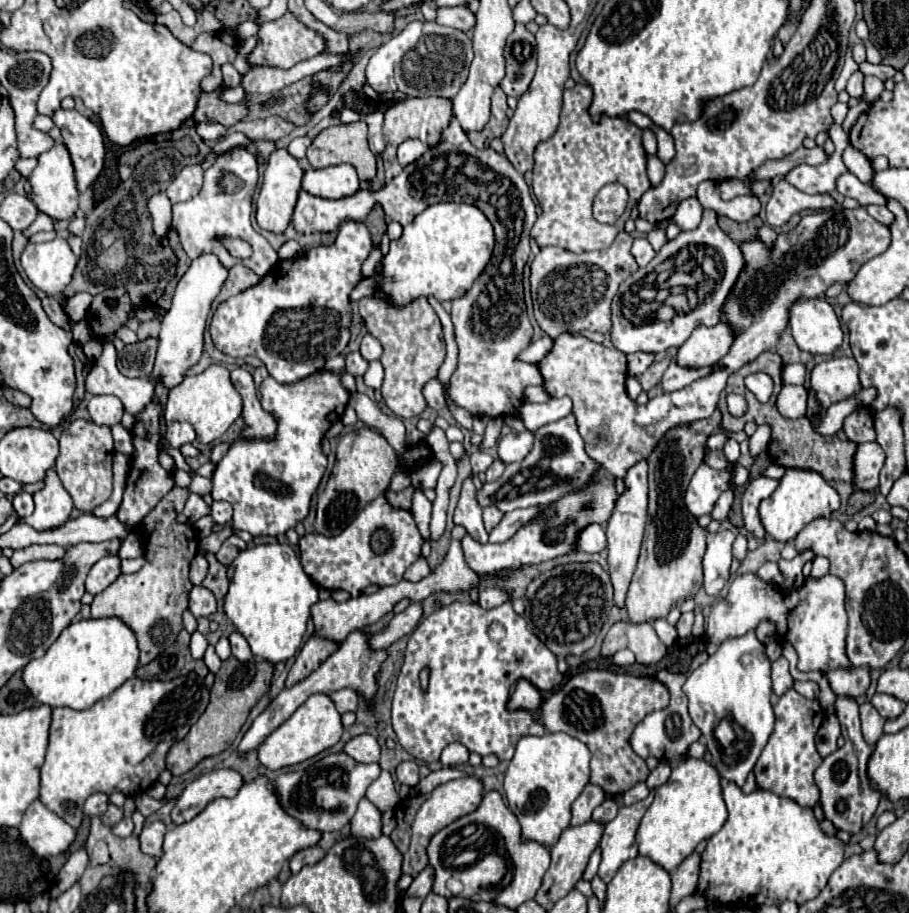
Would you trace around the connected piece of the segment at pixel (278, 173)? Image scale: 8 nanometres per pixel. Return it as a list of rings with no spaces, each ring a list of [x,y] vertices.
[[[275,149],[269,155],[269,163],[267,163],[267,169],[263,175],[261,193],[257,199],[257,225],[261,229],[281,235],[289,227],[295,203],[297,203],[297,193],[301,189],[301,177],[303,177],[303,169],[301,169],[299,161],[287,153],[287,149]]]

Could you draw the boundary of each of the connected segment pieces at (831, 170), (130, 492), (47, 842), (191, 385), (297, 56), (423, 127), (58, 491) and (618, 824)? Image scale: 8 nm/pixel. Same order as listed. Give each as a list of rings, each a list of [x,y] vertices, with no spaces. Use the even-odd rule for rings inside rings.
[[[833,153],[831,159],[821,165],[797,165],[785,175],[785,181],[803,193],[831,193],[835,189],[835,179],[845,171],[841,155]]]
[[[157,397],[151,399],[151,403],[135,415],[135,423],[131,427],[131,437],[133,437],[133,463],[131,463],[131,471],[129,471],[129,479],[127,479],[127,487],[123,493],[123,503],[117,511],[117,519],[127,527],[127,529],[135,529],[141,519],[173,489],[175,481],[173,475],[169,471],[165,471],[157,459],[159,451],[161,451],[161,435],[159,435],[159,427],[161,427],[161,415],[163,415],[163,407],[159,403]]]
[[[39,799],[27,807],[19,831],[25,843],[39,857],[59,855],[75,839],[75,829],[57,813],[47,809]]]
[[[211,365],[203,373],[185,377],[183,383],[169,391],[169,399],[165,405],[165,421],[187,421],[193,425],[197,433],[197,441],[201,445],[209,445],[219,439],[231,423],[241,415],[241,395],[229,381],[229,369],[223,365]]]
[[[287,11],[283,17],[279,17],[275,21],[257,21],[257,25],[259,25],[259,31],[257,31],[259,43],[247,55],[249,65],[267,65],[267,67],[291,69],[299,61],[313,59],[315,55],[323,53],[323,49],[327,47],[327,39],[321,33],[317,33],[315,29],[309,29],[307,25],[303,25],[291,11]]]
[[[408,97],[385,111],[383,135],[385,135],[385,141],[395,145],[395,147],[401,145],[405,139],[411,139],[411,137],[415,137],[415,139],[427,143],[429,147],[433,147],[433,145],[439,143],[441,133],[447,129],[451,117],[453,117],[453,111],[451,111],[451,101],[449,99],[443,97]]]
[[[49,469],[45,479],[43,479],[43,487],[33,493],[35,499],[35,511],[31,517],[21,519],[25,523],[29,523],[35,529],[53,529],[63,525],[73,509],[73,499],[67,493],[67,489],[63,487],[59,475],[55,473],[55,469]]]
[[[633,803],[629,807],[621,805],[619,813],[613,821],[605,825],[603,839],[601,839],[601,865],[599,865],[599,877],[609,883],[617,869],[627,861],[637,857],[637,843],[635,843],[635,831],[641,823],[641,817],[645,815],[647,807],[645,803]]]

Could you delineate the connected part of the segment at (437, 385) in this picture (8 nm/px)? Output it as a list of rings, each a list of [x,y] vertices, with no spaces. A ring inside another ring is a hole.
[[[431,379],[431,381],[427,381],[427,383],[423,385],[423,395],[425,395],[425,399],[427,399],[427,403],[429,403],[431,409],[439,411],[439,409],[447,407],[445,387],[443,387],[443,383],[441,383],[439,379]]]

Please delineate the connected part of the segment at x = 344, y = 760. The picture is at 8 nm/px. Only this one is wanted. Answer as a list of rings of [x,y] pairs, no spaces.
[[[331,753],[321,761],[317,761],[315,765],[311,765],[307,771],[279,775],[273,781],[273,785],[279,797],[279,805],[287,815],[301,821],[305,829],[327,833],[339,831],[351,821],[359,799],[365,795],[365,789],[371,785],[371,781],[379,777],[379,773],[381,769],[377,763],[357,765],[357,761],[353,761],[345,753]]]

